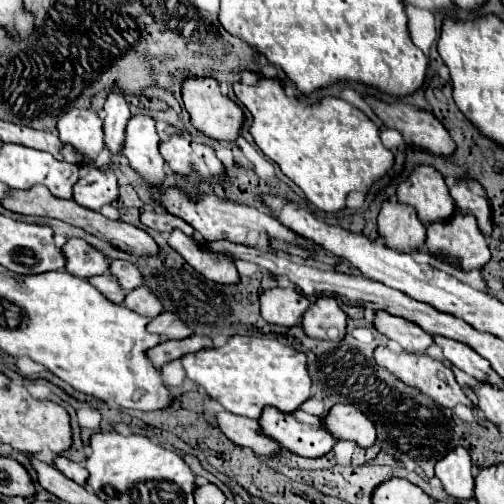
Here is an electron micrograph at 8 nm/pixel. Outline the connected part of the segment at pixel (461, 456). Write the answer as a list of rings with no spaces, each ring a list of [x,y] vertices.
[[[458,446],[450,450],[442,460],[436,462],[436,476],[440,478],[444,490],[458,498],[468,500],[474,496],[474,478],[472,478],[472,462],[466,448]]]

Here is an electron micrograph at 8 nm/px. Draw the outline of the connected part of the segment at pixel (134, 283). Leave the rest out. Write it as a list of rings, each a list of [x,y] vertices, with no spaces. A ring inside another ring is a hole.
[[[112,260],[110,264],[110,272],[120,280],[120,286],[130,292],[138,286],[144,284],[144,278],[140,274],[140,270],[132,264],[132,262],[126,262],[126,260]]]

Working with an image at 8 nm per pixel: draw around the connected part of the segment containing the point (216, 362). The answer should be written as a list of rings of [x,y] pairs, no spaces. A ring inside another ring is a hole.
[[[234,336],[228,338],[226,346],[206,348],[180,360],[190,380],[198,382],[228,412],[246,418],[258,420],[264,406],[274,406],[280,412],[294,412],[312,396],[306,356],[278,340]]]

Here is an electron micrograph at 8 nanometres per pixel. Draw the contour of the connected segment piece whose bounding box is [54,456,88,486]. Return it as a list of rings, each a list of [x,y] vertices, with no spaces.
[[[56,456],[54,462],[56,462],[56,468],[58,468],[66,478],[74,480],[74,482],[80,484],[80,486],[86,486],[88,470],[86,470],[82,464],[76,464],[76,462],[72,462],[72,460],[64,458],[64,456]]]

